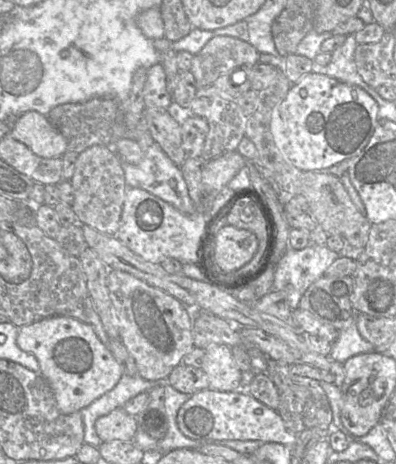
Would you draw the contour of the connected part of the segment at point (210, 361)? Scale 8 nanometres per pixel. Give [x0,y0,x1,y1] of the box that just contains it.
[201,344,242,391]

